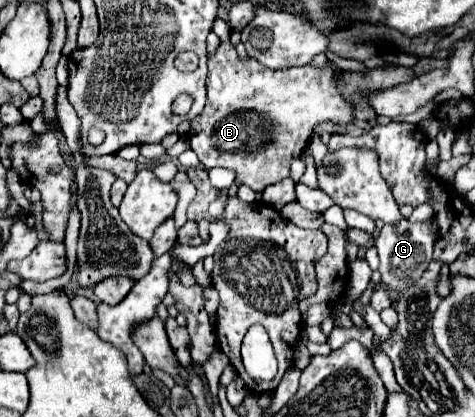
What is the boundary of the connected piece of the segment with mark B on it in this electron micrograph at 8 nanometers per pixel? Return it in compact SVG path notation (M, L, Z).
M217 19L213 33L223 41L215 53L207 55L209 75L207 75L207 105L201 115L193 119L193 129L189 131L189 145L193 143L193 151L197 153L203 167L225 167L237 173L237 183L247 183L251 189L261 193L267 185L289 177L289 165L295 157L299 157L313 129L323 121L333 123L349 123L351 121L351 105L339 95L333 79L333 65L329 63L325 69L315 69L311 65L289 67L289 69L257 69L261 65L253 57L239 57L235 47L229 43L231 27L227 21Z

